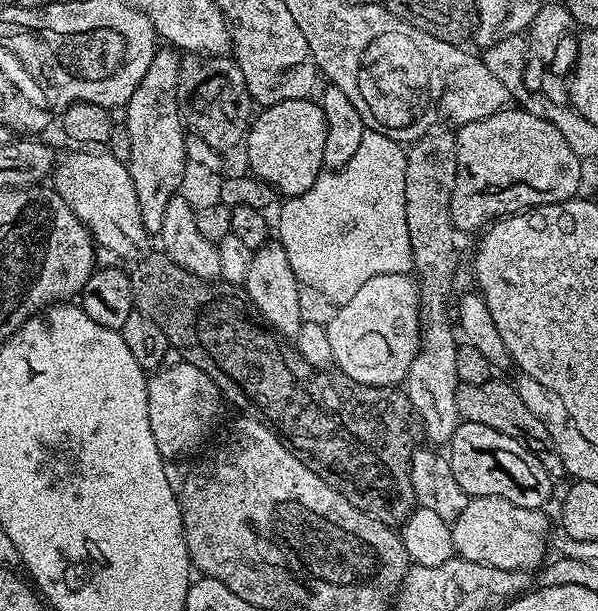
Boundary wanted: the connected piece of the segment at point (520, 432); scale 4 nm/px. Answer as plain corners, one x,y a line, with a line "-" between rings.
493,379
481,385
461,385
456,390
456,406
463,420
494,427
494,431
502,431
502,435
510,435
510,439
522,443
554,479
565,476
564,464
550,439
550,431
542,427
542,419
534,419
534,415
530,415
530,407
526,407
516,394
515,384
508,382
507,385
504,381

